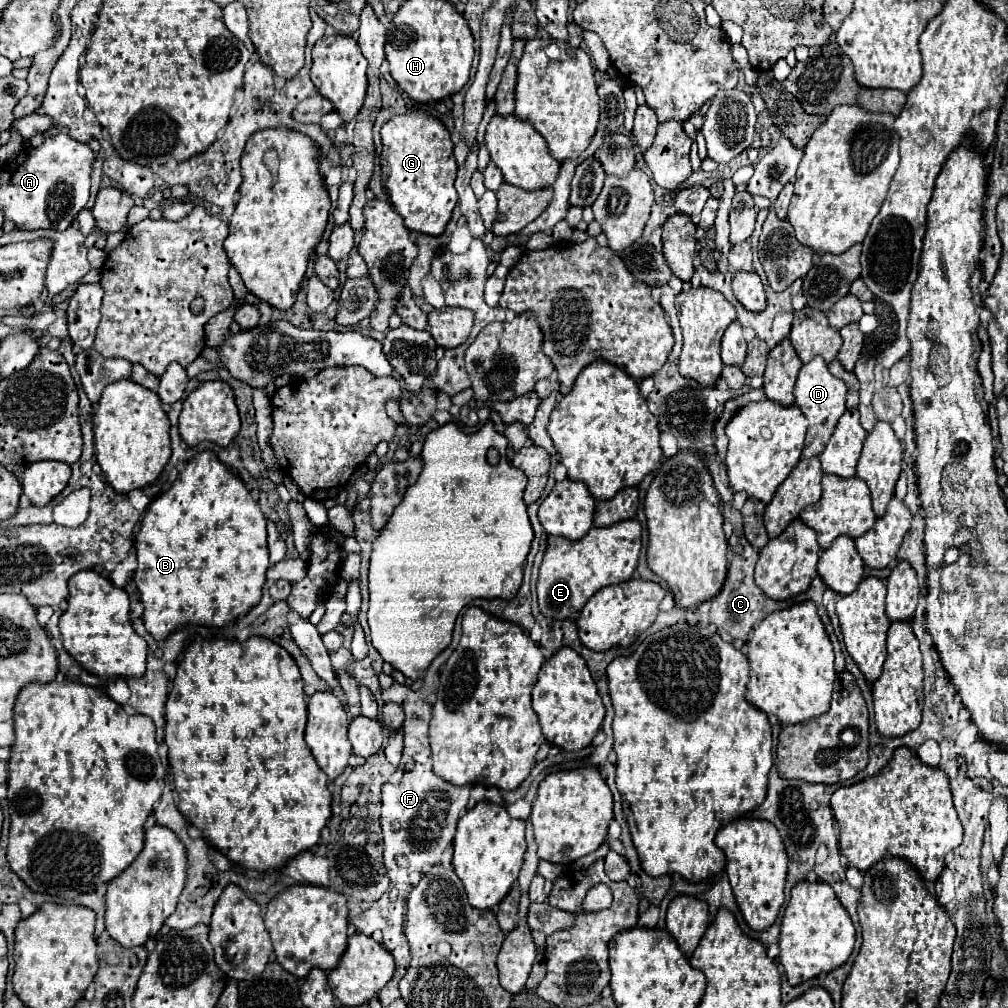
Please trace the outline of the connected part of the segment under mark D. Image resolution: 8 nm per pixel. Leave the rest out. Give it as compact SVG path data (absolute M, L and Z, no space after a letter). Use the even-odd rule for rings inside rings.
M819 356L801 368L801 372L797 376L797 384L795 384L795 404L799 406L799 410L803 410L803 416L809 422L807 436L805 436L805 448L803 448L801 458L811 458L811 456L817 456L825 450L825 446L837 426L837 420L847 410L845 396L847 396L845 382L831 376L827 370L827 364Z

